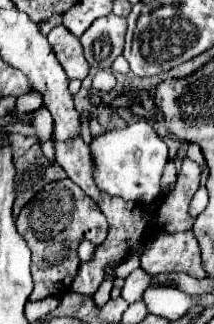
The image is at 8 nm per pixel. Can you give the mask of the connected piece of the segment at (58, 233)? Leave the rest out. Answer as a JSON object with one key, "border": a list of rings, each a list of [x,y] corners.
{"border":[[[58,180],[46,186],[30,204],[26,204],[16,220],[18,234],[26,240],[28,248],[32,250],[32,278],[34,278],[34,290],[30,294],[30,300],[44,300],[54,294],[62,294],[70,290],[70,282],[74,276],[48,276],[50,268],[42,260],[42,252],[52,242],[68,242],[70,250],[76,248],[82,240],[90,240],[94,246],[100,246],[106,240],[108,224],[106,218],[100,214],[98,206],[72,180]]]}

